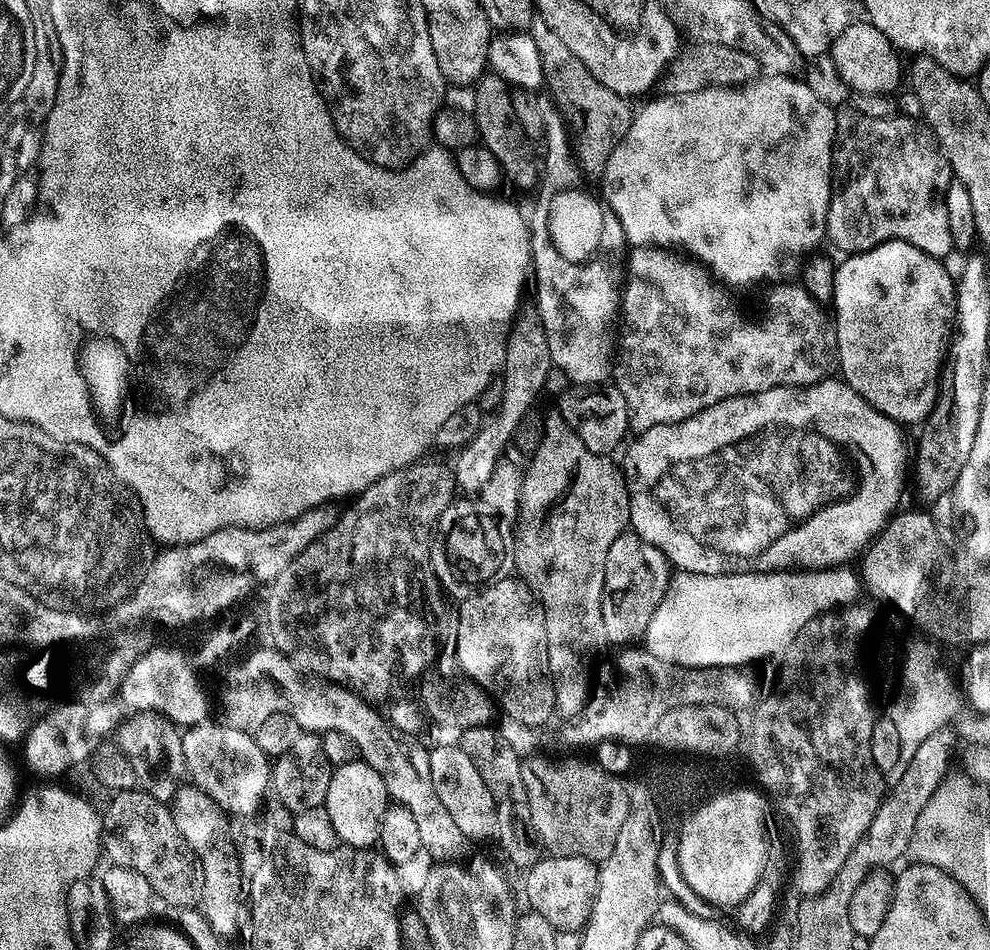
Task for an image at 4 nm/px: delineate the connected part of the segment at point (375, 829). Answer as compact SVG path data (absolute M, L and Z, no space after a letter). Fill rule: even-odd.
M356 759L349 764L339 765L330 778L330 786L326 790L324 809L328 812L330 822L334 822L334 830L338 834L340 844L350 848L372 848L380 839L380 823L382 814L390 806L390 797L382 782L382 774L374 770L365 760Z

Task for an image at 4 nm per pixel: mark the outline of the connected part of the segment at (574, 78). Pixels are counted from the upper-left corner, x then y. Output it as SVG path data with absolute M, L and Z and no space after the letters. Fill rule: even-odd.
M543 22L533 23L530 35L541 56L546 92L555 105L559 119L564 119L565 126L572 131L570 147L576 164L585 173L603 173L614 146L632 125L634 112L628 109L629 101L614 90L602 86L602 82L598 82L598 78L594 78L594 74L590 74L590 70L586 70L586 66L582 66L582 62L578 62L578 58L574 58L566 46L562 46L562 42Z

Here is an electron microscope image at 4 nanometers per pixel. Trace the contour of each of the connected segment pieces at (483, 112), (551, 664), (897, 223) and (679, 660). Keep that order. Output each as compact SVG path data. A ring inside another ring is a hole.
M485 74L474 85L476 93L472 96L470 111L476 122L476 134L479 143L498 162L501 173L512 184L520 188L528 188L537 183L538 174L532 166L532 148L529 137L524 135L523 129L516 123L512 112L512 92L510 85L498 75Z
M556 410L544 416L542 442L538 442L538 450L530 454L529 460L532 461L528 468L523 469L519 512L514 519L516 545L511 545L510 560L513 565L516 563L515 575L527 584L531 592L536 593L544 615L547 674L554 690L556 712L576 718L589 707L588 683L592 680L592 659L603 648L609 647L606 622L602 622L604 571L610 545L618 534L629 527L628 483L617 461L615 464L605 453L590 450L590 446L586 446L586 442L582 442L582 438L578 438L570 426L566 426Z
M849 112L848 121L834 137L832 197L824 227L827 243L832 243L840 254L851 254L865 252L888 240L901 240L937 258L953 255L950 222L946 219L946 190L954 183L954 177L931 131L919 119L911 120L908 116L896 114L889 118Z
M837 566L834 568L822 568L819 570L789 570L786 572L729 572L723 576L714 574L694 574L693 572L677 571L669 579L668 589L664 597L658 602L648 622L648 629L642 637L643 647L649 652L653 652L658 658L665 660L668 664L681 664L684 668L705 668L706 666L744 666L747 660L760 660L763 656L768 656L771 652L779 653L781 650L792 645L792 639L816 616L821 616L823 612L839 609L848 603L861 590L862 584L857 573L851 572L851 567Z

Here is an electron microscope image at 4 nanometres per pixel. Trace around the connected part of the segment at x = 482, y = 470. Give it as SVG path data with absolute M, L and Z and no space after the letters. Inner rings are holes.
M532 306L522 308L515 313L504 338L504 366L499 377L502 384L501 404L497 410L481 419L478 434L469 444L459 449L460 457L457 458L456 464L454 463L457 485L463 491L465 488L468 491L465 493L468 494L481 491L497 461L507 453L504 451L512 444L512 435L518 422L528 412L533 411L535 404L532 403L542 396L548 371L553 367L546 334L543 332L543 324L537 309Z

